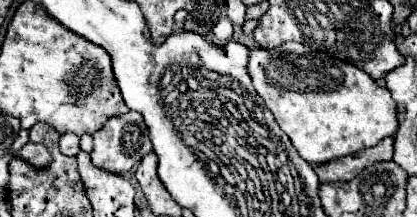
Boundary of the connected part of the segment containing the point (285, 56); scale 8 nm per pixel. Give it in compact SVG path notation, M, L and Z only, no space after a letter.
M284 43L270 51L252 47L248 73L280 129L290 137L300 157L312 165L374 147L398 131L396 103L386 87L378 87L356 65L314 53L308 45Z

